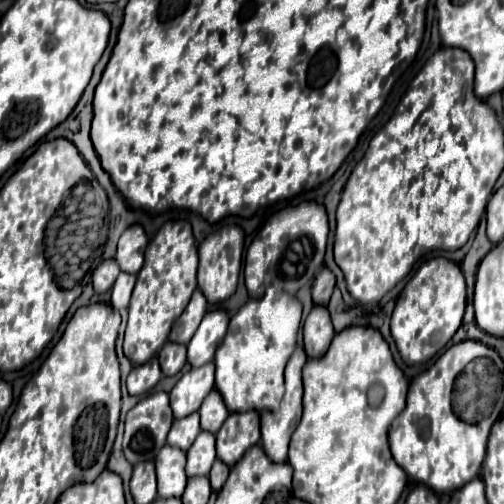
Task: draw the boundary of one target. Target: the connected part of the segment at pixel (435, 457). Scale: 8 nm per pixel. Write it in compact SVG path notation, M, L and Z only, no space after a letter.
M462 341L442 353L430 369L410 381L406 409L390 423L388 429L388 443L394 461L406 471L408 477L426 483L426 487L432 487L436 493L456 491L464 487L464 483L478 477L490 427L500 417L500 413L492 413L486 421L468 425L456 416L450 405L456 375L480 355L492 359L494 363L500 363L500 355L480 341Z

